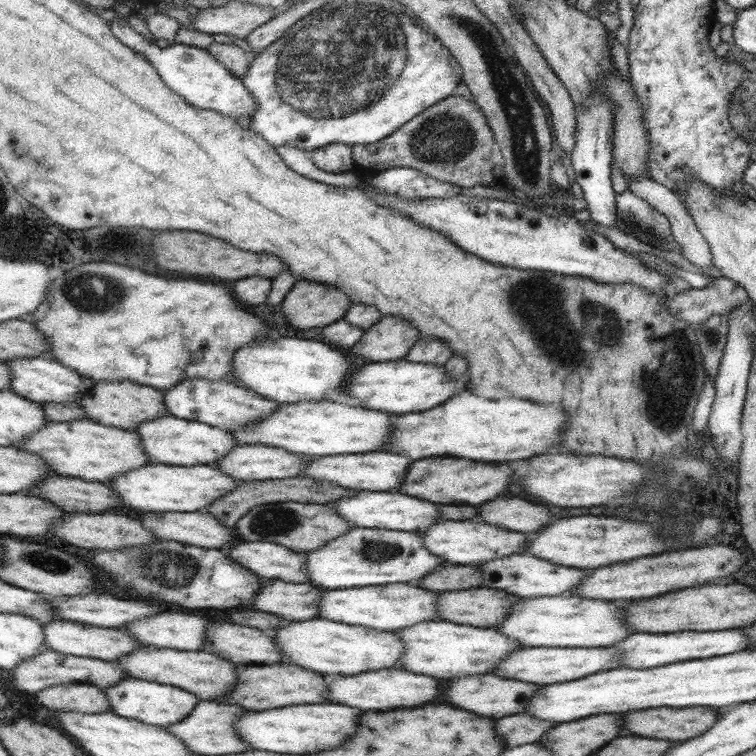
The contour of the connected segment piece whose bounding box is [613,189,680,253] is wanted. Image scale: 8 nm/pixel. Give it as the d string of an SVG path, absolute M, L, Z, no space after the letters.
M625 189L615 199L615 228L659 251L679 251L673 241L670 224L659 211L645 200Z

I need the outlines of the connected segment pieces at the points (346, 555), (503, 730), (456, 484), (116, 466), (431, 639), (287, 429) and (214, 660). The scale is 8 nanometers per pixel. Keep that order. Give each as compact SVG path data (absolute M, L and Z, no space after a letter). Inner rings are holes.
M352 526L346 534L307 551L307 583L324 590L377 586L423 580L435 567L448 564L423 545L423 536L390 529Z
M524 713L497 719L494 732L503 738L506 748L535 743L554 723L536 720Z
M427 458L411 464L411 472L407 470L407 480L403 480L403 488L399 488L399 492L407 492L407 496L419 496L419 500L427 500L440 506L480 506L499 496L509 484L509 478L511 470L505 464L491 466L459 458Z
M85 418L69 422L49 422L34 434L27 435L17 447L23 452L33 452L35 456L41 456L56 475L103 484L111 482L115 475L151 463L147 452L143 452L142 438L137 433L97 424Z
M439 619L423 621L415 623L415 626L393 630L392 634L399 636L399 640L403 640L403 644L406 645L406 650L402 654L402 662L399 663L401 669L423 676L435 677L443 682L459 676L482 675L493 672L495 663L499 663L505 655L511 654L511 651L523 647L523 644L517 644L515 640L511 640L509 636L503 636L502 633L495 632L493 628L475 628L471 625L453 624L451 621Z
M328 400L281 403L278 410L271 411L257 423L233 429L233 436L241 444L271 444L285 448L287 452L309 458L331 455L358 455L359 453L381 450L385 438L389 437L395 417L389 412L373 408L348 406Z
M141 646L139 649L135 649L135 651L129 651L127 655L121 655L119 659L113 661L113 664L117 664L127 674L127 677L156 681L164 685L175 685L175 687L194 693L199 701L219 700L219 698L223 698L223 695L227 694L227 691L231 691L231 687L235 687L235 683L239 683L237 665L231 664L225 657L217 656L215 653L205 652L201 649L197 651L180 651L179 649Z

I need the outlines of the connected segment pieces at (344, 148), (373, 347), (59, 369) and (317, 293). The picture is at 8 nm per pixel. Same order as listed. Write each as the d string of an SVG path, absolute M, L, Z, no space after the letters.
M343 143L325 144L313 149L308 156L319 170L331 174L352 171L355 167L352 148Z
M383 318L370 326L359 341L349 348L349 354L360 363L380 363L405 358L418 342L417 328L399 318Z
M48 356L17 357L7 362L11 372L11 390L35 403L78 403L85 395L90 394L95 384L90 379L75 373L73 369L66 368L60 361Z
M299 280L293 283L280 303L281 314L285 322L289 322L289 326L299 330L324 327L341 320L345 310L351 306L347 298L349 297L343 296L343 292L331 286Z

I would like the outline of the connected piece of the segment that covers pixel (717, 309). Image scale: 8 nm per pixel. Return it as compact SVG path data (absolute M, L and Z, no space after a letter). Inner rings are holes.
M713 278L702 289L689 288L687 291L670 293L665 306L673 316L685 324L695 326L713 315L727 315L736 305L749 302L747 293L733 281Z

